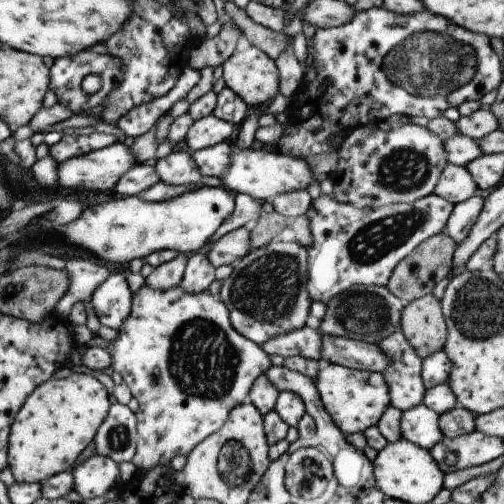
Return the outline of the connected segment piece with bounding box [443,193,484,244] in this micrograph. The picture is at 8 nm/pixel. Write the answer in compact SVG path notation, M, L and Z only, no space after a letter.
M473 193L467 200L454 204L443 232L460 243L477 220L483 203L484 199Z

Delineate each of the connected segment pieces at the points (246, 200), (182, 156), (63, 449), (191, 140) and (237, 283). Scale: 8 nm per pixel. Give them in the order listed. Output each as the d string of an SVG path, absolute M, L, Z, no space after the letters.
M237 193L234 198L233 212L221 222L217 230L206 240L205 248L214 243L220 235L243 227L246 222L257 220L260 214L260 204L256 199L243 193Z
M171 151L165 157L157 159L154 171L161 181L173 186L197 184L201 178L192 156L183 151Z
M71 374L59 380L47 380L33 388L13 416L7 438L7 467L14 482L39 483L55 474L70 471L75 459L92 442L108 410L108 392L89 374Z
M207 115L194 120L189 126L184 141L191 150L204 149L214 144L228 141L231 142L237 128L230 122Z
M268 242L259 248L247 251L227 278L221 281L217 297L228 308L231 327L245 339L254 344L263 344L269 338L292 332L304 327L309 314L311 298L306 289L307 251L297 242Z

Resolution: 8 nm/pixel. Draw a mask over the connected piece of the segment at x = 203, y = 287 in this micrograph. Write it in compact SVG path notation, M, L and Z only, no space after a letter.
M192 253L188 255L178 286L186 293L207 291L209 284L214 281L213 271L213 266L208 263L204 254Z

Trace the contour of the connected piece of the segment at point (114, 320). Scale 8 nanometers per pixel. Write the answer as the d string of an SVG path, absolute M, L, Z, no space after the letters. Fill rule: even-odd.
M121 273L111 274L93 291L90 300L99 324L117 331L129 316L132 292Z

